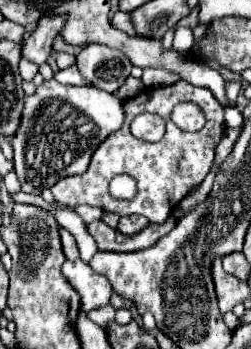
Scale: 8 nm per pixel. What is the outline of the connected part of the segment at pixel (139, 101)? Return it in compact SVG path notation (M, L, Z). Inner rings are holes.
M177 81L175 85L169 85L169 87L157 87L157 89L147 87L147 91L141 91L139 95L123 101L123 111L125 111L123 127L117 133L111 133L99 145L99 149L91 157L89 169L83 175L65 177L65 179L57 181L51 187L51 191L53 191L55 199L63 205L71 205L71 207L95 205L103 211L111 211L121 217L143 215L151 223L165 223L167 217L171 215L171 211L177 207L177 203L189 193L189 189L199 185L205 179L205 175L211 171L211 165L215 159L215 147L221 141L223 131L225 131L223 107L219 105L219 101L215 101L215 97L209 89L195 87L187 81ZM179 101L193 101L205 111L207 123L199 133L181 131L175 123L169 121L169 115ZM145 111L157 113L167 121L165 137L159 143L147 143L147 141L135 139L129 133L129 123L133 121L133 117L137 117L139 113L145 113ZM121 173L131 175L137 181L137 195L131 201L115 199L109 193L109 181Z

